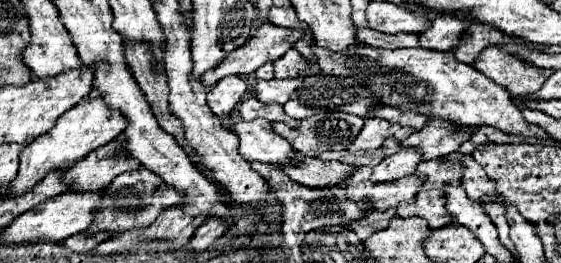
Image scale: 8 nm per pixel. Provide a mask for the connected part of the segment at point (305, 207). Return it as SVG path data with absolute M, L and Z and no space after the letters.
M251 163L251 167L267 181L267 185L271 187L271 191L279 197L281 205L283 205L283 227L281 233L285 237L285 241L289 243L289 247L299 247L301 239L305 233L315 231L315 229L329 229L329 227L345 227L351 221L363 219L371 209L367 207L359 207L355 201L347 199L345 193L341 193L339 189L327 191L327 189L311 189L311 187L303 187L297 183L291 183L291 179L285 177L285 173L281 171L281 167L271 165L271 163Z

